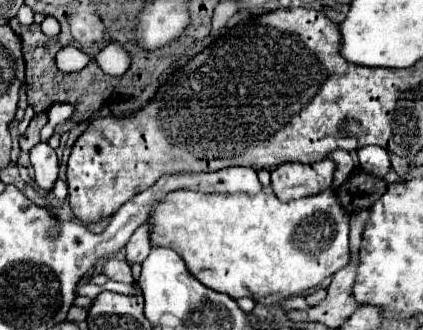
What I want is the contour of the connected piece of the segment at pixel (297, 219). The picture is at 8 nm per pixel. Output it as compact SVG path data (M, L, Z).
M176 190L176 192L170 192L166 198L162 198L154 210L150 212L150 218L148 218L148 224L150 224L150 244L152 246L164 246L164 248L170 248L174 250L178 256L182 256L188 272L200 280L204 286L216 290L216 292L226 292L228 296L232 296L234 300L236 298L242 298L242 296L248 296L256 302L262 302L262 304L272 304L272 302L282 302L286 300L288 296L294 296L294 294L302 294L314 286L318 286L324 278L332 276L334 272L338 272L342 266L348 264L350 260L350 250L348 250L348 220L346 214L342 214L342 210L338 210L338 202L334 202L334 192L332 190L324 190L316 196L306 196L306 198L298 198L298 200L290 200L290 202L280 202L276 198L276 194L266 194L266 192L260 192L260 194L202 194L202 192L192 192L192 190Z

